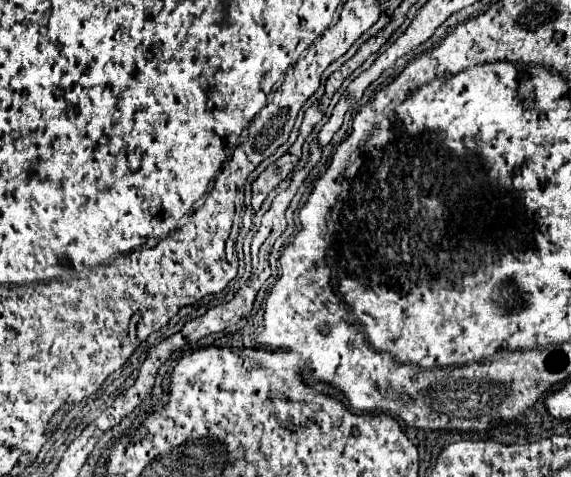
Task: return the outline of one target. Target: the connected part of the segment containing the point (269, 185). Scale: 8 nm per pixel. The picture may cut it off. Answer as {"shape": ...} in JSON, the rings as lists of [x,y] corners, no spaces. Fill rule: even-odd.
{"shape":[[[316,104],[316,110],[314,112],[314,118],[304,118],[302,120],[302,126],[300,126],[300,136],[298,140],[288,148],[288,152],[284,156],[280,156],[274,164],[270,164],[254,182],[252,182],[252,208],[254,212],[260,210],[262,202],[266,200],[266,196],[294,170],[294,166],[298,164],[300,160],[300,154],[302,154],[302,144],[306,140],[306,136],[312,132],[312,128],[318,124],[318,118],[324,116],[324,108],[320,104]]]}

